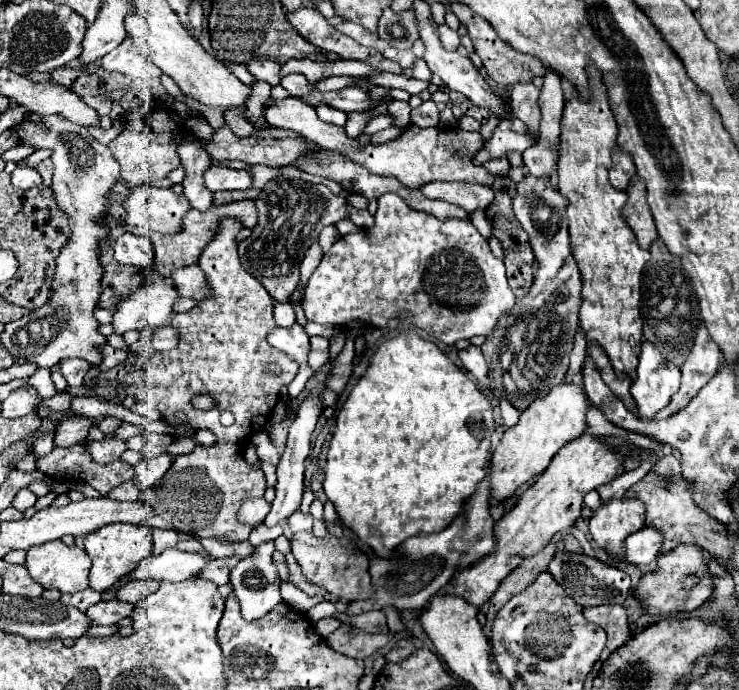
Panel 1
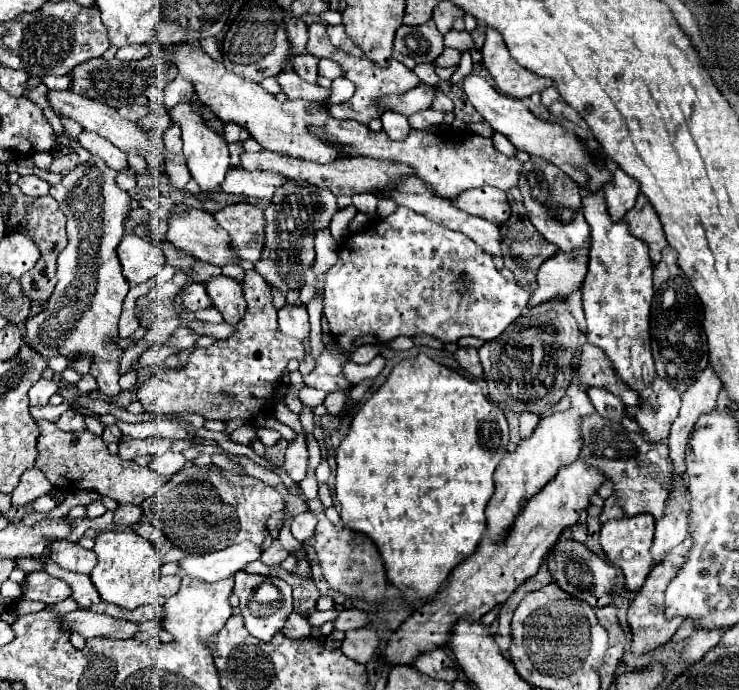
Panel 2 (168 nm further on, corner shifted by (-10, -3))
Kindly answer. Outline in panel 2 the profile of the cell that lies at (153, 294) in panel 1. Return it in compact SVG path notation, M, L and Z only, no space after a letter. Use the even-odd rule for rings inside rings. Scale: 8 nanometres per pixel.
M188 282L184 288L182 288L182 304L184 304L184 310L188 312L196 312L200 308L210 308L212 306L212 300L208 298L206 290L202 284L198 282Z

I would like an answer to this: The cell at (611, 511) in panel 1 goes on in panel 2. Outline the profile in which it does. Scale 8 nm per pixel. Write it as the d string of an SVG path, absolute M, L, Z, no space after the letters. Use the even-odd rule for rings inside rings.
M640 514L634 518L606 522L600 530L600 546L602 546L604 554L608 556L608 560L624 572L624 578L626 578L624 590L626 592L638 592L654 566L654 560L650 554L650 546L652 546L652 538L654 538L654 524L656 524L656 520L650 514Z

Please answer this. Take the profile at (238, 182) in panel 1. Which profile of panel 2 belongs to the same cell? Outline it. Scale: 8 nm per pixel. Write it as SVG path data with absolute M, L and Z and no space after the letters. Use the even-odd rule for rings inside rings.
M232 168L226 174L222 190L228 194L244 194L270 200L274 196L274 190L284 182L288 182L288 178L276 172L248 172L242 168Z

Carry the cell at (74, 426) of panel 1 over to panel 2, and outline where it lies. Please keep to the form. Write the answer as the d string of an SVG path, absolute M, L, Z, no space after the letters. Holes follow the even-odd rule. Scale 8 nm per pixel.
M68 410L64 412L56 422L54 422L60 430L64 432L76 432L76 430L84 430L84 416L76 410Z

